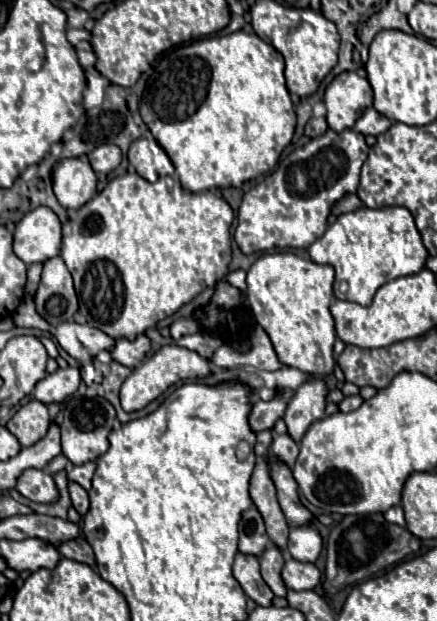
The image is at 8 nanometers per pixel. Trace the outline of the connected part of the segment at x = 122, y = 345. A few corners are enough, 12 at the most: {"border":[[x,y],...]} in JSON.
{"border":[[147,336],[119,338],[111,358],[123,366],[137,366],[149,352]]}

